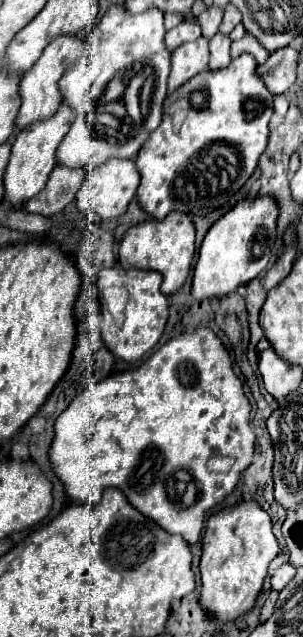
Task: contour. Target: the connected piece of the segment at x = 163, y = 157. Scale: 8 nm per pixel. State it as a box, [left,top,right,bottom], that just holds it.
[136,54,274,220]

